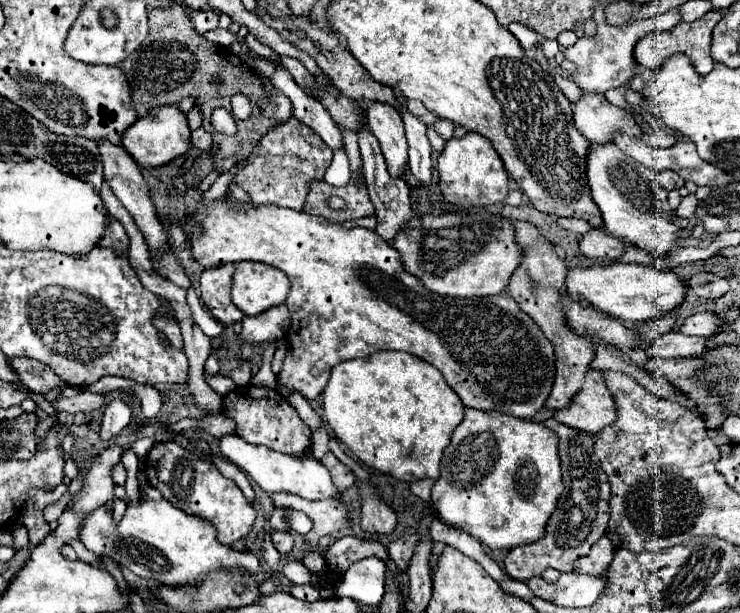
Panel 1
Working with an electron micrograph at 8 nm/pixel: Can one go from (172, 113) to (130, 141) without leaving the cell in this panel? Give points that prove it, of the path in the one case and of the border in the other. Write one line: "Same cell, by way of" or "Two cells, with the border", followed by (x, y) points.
Same cell, by way of (156, 131), (134, 135)

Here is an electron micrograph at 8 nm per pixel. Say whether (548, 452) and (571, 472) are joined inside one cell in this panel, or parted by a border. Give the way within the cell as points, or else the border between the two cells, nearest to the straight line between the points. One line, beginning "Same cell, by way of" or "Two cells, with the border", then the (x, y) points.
Two cells, with the border (548, 522), (552, 512), (556, 509), (558, 498), (564, 492), (565, 486), (559, 457), (559, 438), (543, 422)

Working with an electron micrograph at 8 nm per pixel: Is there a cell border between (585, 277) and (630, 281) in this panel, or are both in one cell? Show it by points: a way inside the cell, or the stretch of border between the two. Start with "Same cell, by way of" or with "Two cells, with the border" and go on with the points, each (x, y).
Same cell, by way of (608, 275)

